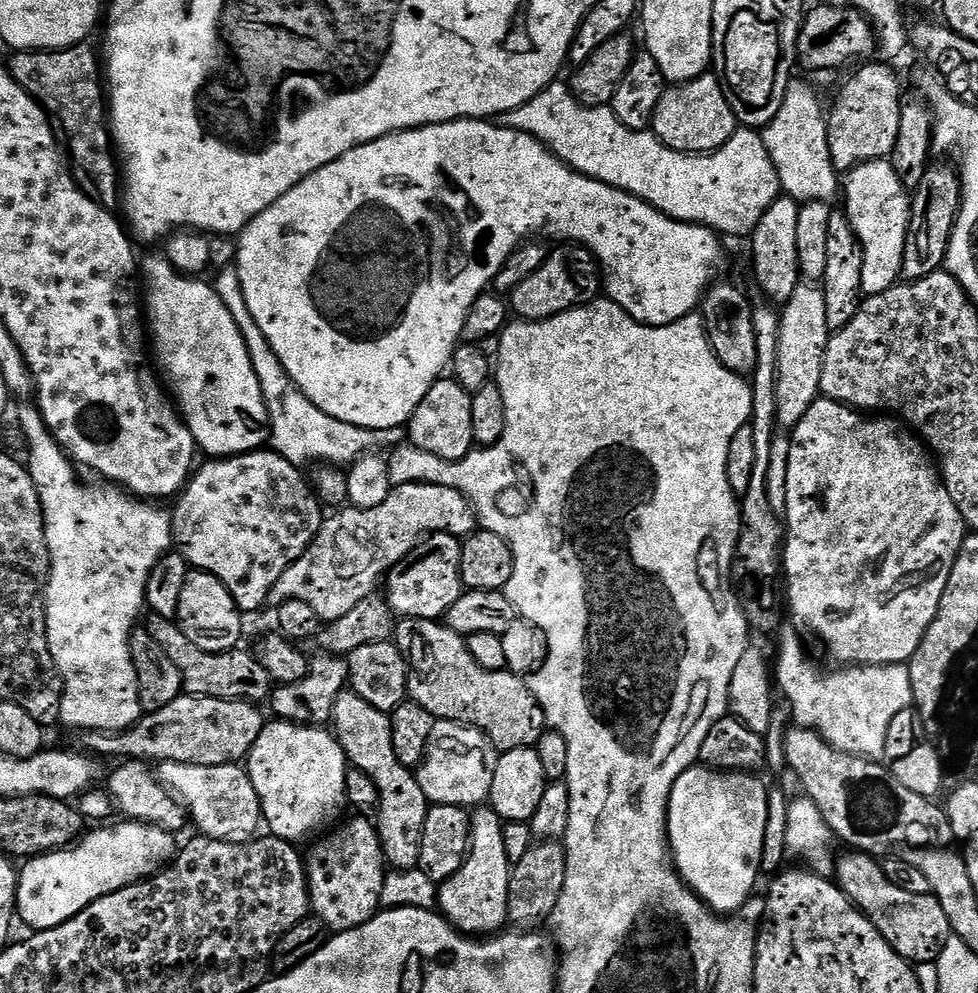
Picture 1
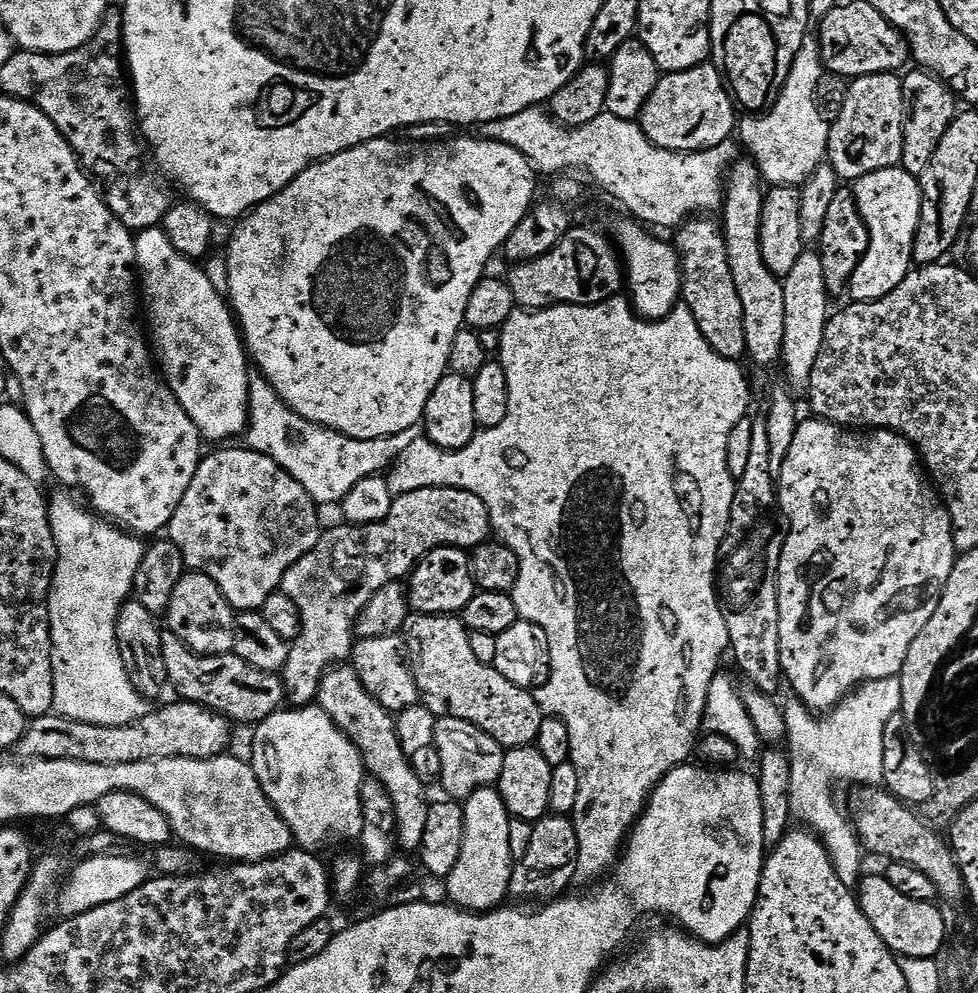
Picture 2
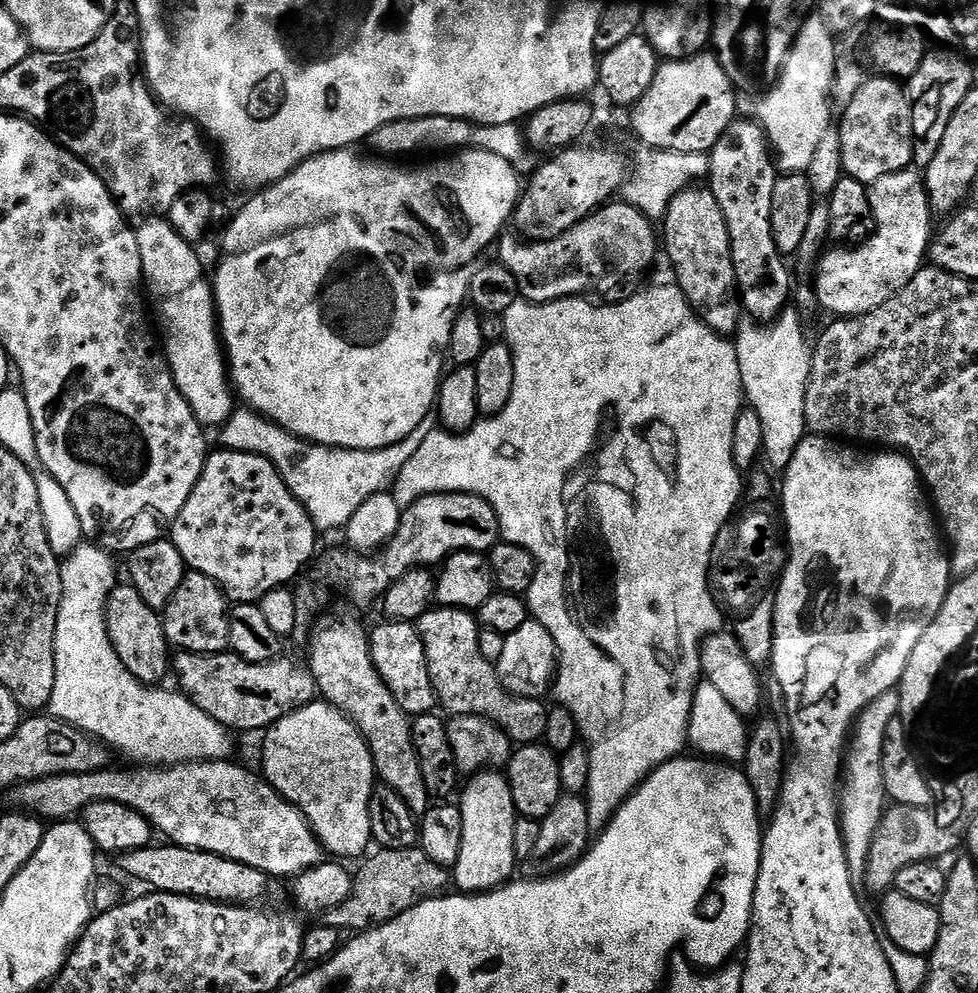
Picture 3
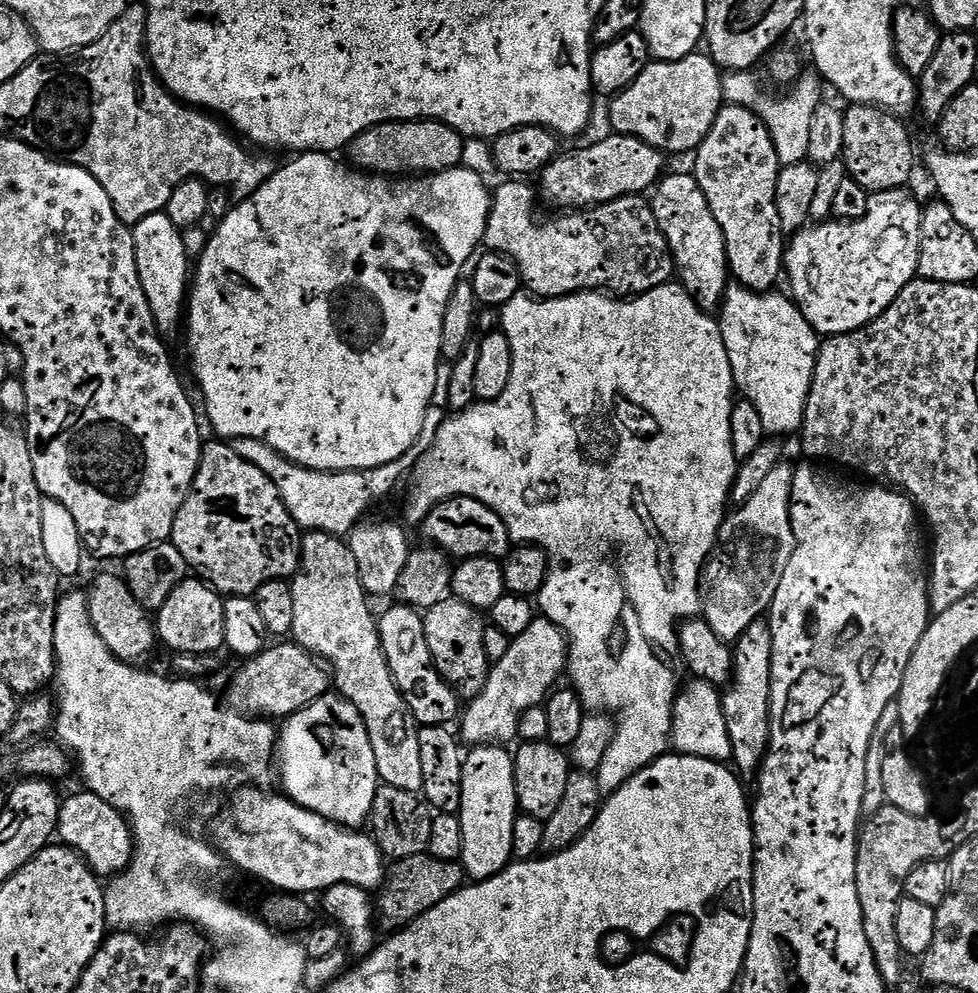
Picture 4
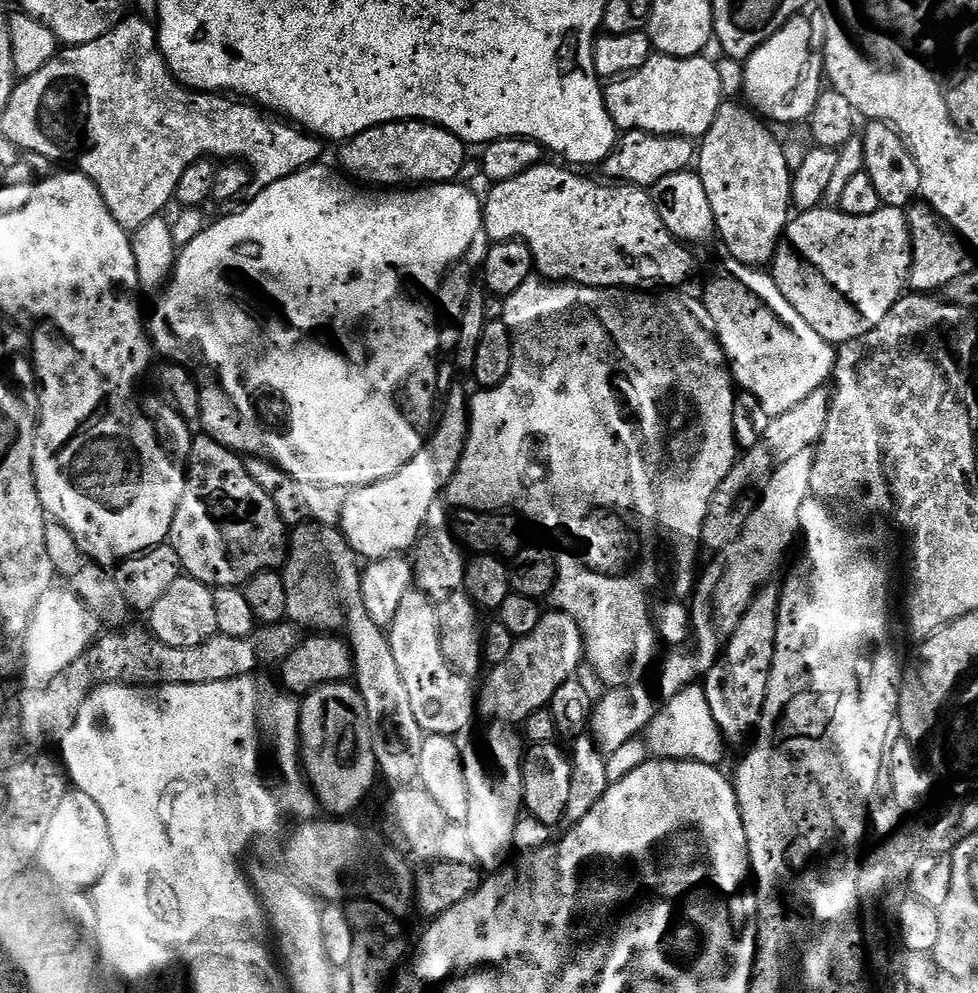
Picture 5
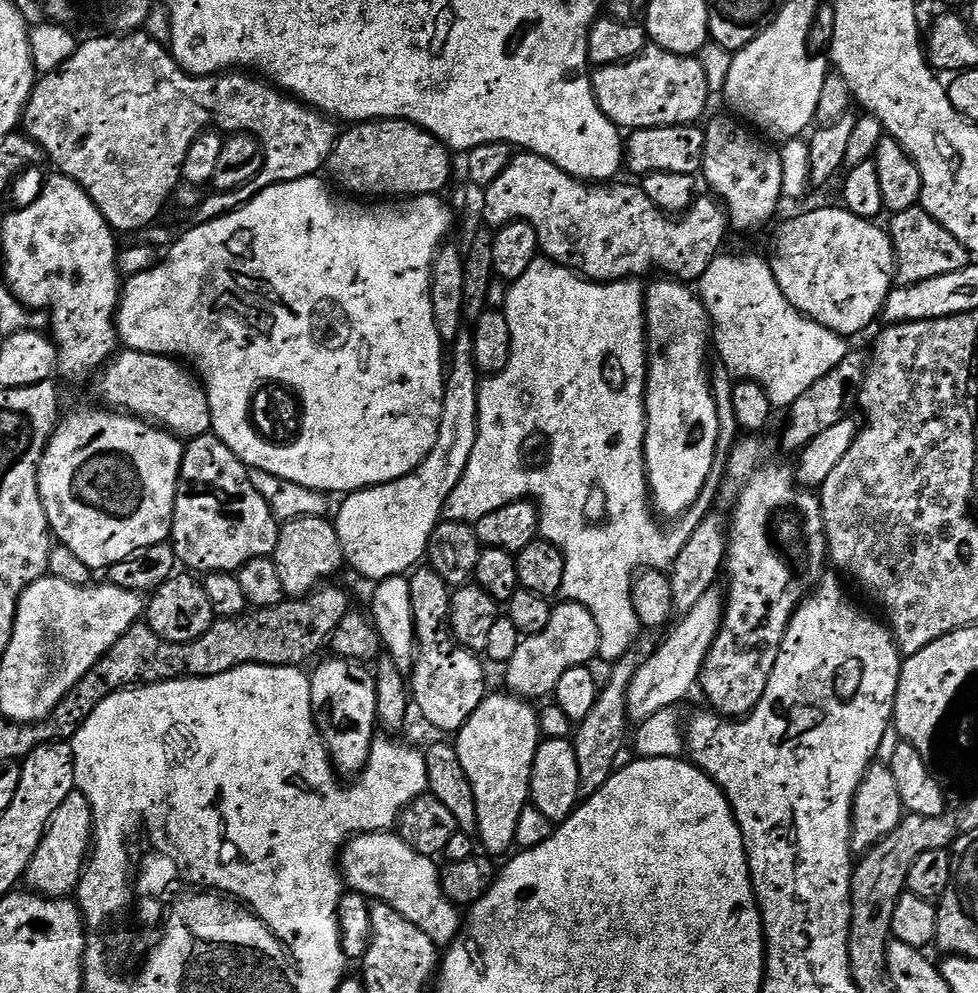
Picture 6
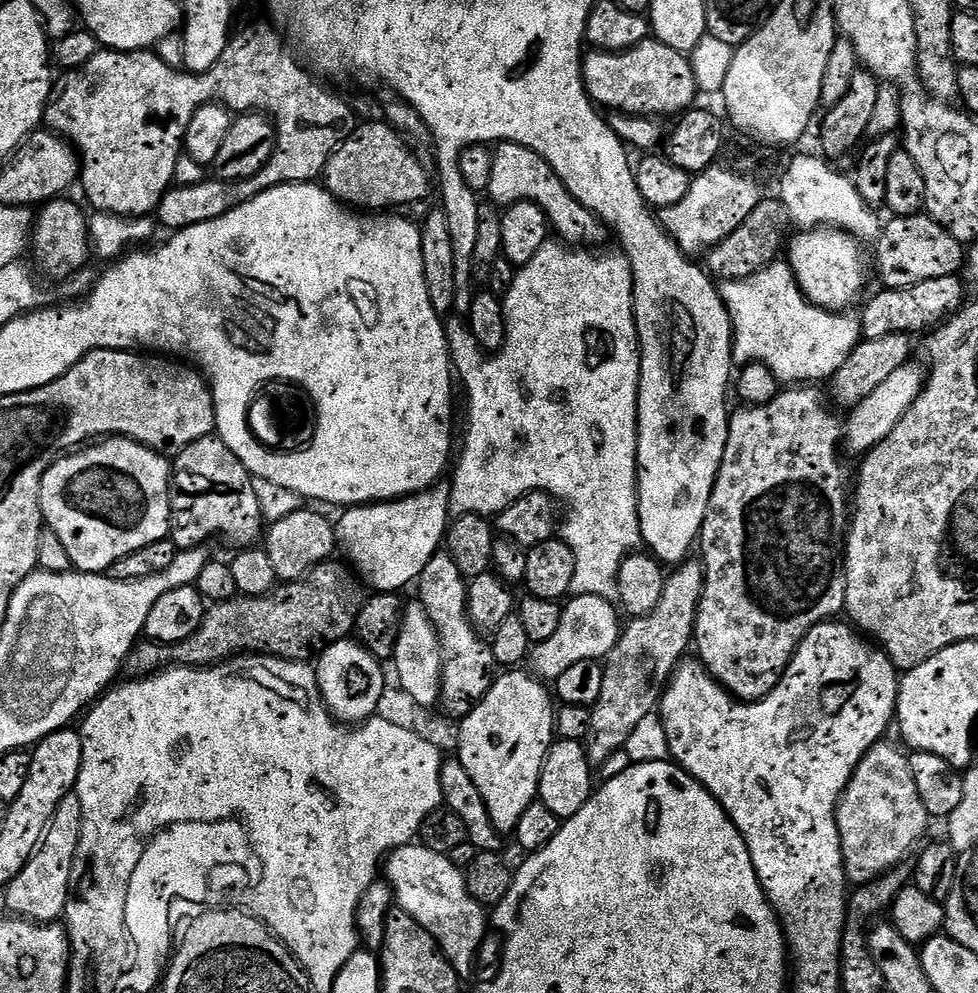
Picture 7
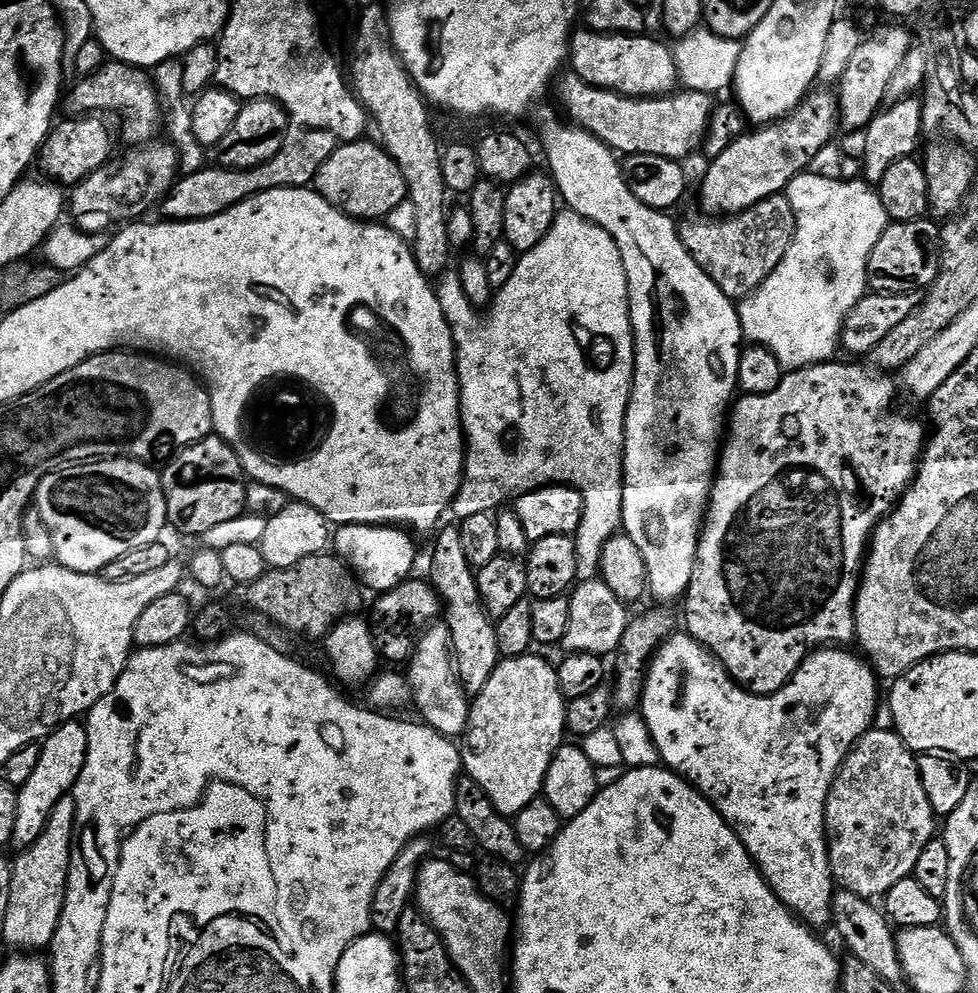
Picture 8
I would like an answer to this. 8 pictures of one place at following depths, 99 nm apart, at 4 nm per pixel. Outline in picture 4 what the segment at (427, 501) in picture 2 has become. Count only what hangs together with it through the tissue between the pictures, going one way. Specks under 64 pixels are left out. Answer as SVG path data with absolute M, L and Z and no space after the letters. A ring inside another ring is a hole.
M456 496L452 500L445 500L433 508L432 513L424 519L422 525L425 541L441 548L453 558L467 558L470 556L491 556L503 558L513 547L512 535L506 530L506 522L490 510L482 502L469 496Z

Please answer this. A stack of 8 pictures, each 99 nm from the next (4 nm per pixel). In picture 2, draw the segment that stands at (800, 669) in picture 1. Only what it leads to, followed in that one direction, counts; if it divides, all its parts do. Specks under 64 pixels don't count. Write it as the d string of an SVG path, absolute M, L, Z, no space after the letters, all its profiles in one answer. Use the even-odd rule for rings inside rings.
M895 676L859 685L832 709L827 718L817 718L803 704L792 702L792 705L787 705L786 708L787 747L792 749L800 744L801 754L808 760L816 760L812 768L824 780L853 780L853 785L856 786L879 785L885 773L886 722L901 715L901 706L902 686ZM835 736L840 736L840 744L832 740Z

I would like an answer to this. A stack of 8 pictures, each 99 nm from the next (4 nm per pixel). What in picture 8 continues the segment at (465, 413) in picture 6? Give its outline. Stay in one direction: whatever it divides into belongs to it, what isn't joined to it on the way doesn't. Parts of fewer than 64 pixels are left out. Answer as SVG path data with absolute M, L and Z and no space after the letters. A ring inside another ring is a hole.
M343 524L333 533L332 548L335 555L352 568L356 578L365 589L370 588L374 590L373 593L379 594L397 588L413 575L412 570L416 564L416 546L411 538L414 539L405 529L396 526Z

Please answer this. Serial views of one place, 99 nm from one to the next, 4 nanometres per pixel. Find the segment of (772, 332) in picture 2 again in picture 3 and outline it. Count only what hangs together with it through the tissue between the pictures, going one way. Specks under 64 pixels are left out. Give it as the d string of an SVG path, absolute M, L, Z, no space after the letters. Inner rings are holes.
M737 118L724 131L722 138L707 153L708 174L707 187L711 188L714 198L718 198L718 206L722 206L722 214L726 218L726 230L730 230L730 254L734 258L734 274L740 302L745 313L748 312L753 321L771 324L789 307L790 297L794 292L792 276L788 273L785 257L780 255L778 246L774 246L774 230L772 229L772 203L774 202L774 186L778 175L777 161L772 148L769 147L767 134L753 119Z

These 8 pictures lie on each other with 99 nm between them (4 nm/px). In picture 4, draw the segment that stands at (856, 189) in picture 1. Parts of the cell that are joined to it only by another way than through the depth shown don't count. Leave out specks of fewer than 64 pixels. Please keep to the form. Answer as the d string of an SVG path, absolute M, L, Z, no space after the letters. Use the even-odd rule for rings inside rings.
M895 188L889 192L877 192L869 199L866 215L858 221L839 225L840 252L787 253L786 284L788 280L792 287L791 299L816 333L827 338L864 328L891 306L910 281L917 279L922 220L922 204L908 190Z

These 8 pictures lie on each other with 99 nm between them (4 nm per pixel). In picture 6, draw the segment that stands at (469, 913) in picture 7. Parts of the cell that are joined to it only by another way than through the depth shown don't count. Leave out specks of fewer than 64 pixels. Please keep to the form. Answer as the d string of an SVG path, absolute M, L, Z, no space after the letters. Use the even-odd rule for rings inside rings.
M395 831L364 832L353 836L342 849L338 861L344 883L353 892L360 892L369 901L389 904L414 922L437 946L448 946L462 932L462 912L444 896L444 881L437 861L418 854Z

